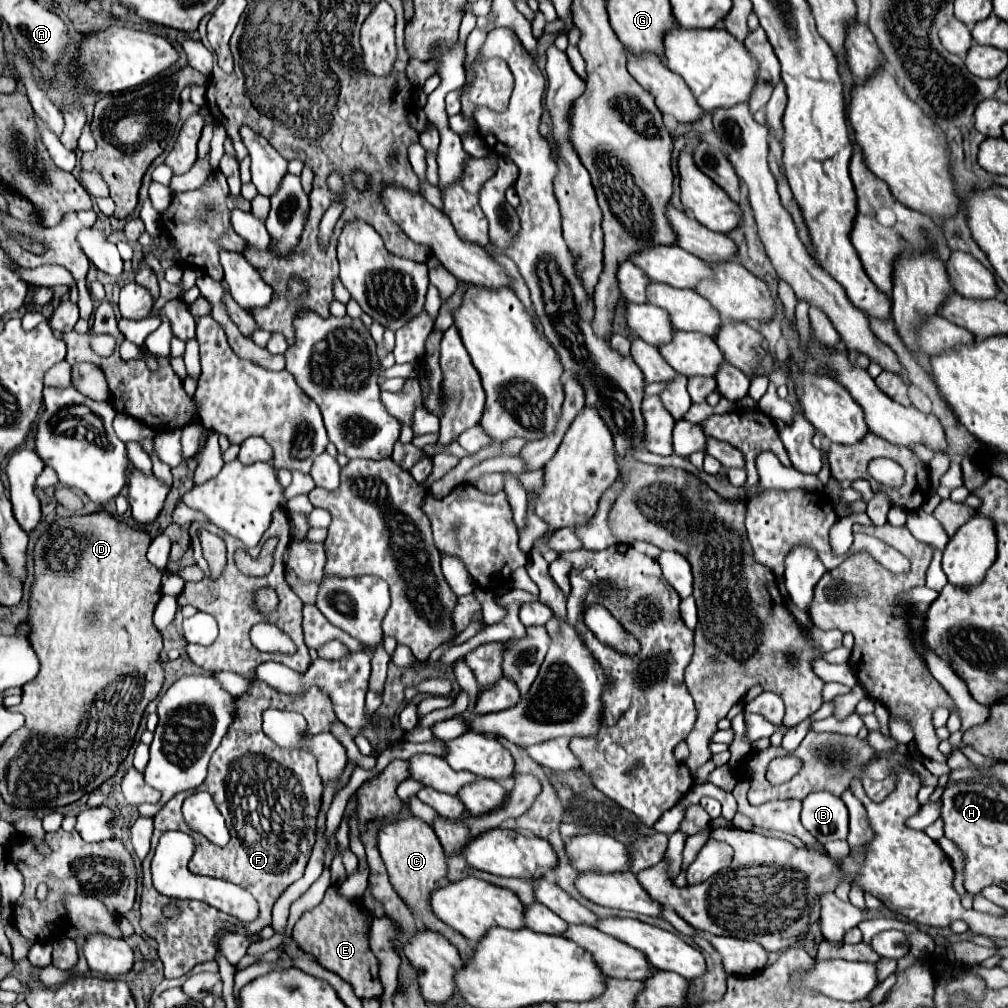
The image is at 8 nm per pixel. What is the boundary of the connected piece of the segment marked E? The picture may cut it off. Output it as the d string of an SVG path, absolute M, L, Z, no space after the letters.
M331 885L325 891L323 901L297 921L295 943L301 947L301 951L313 955L321 967L347 981L355 989L357 997L367 999L383 995L383 985L379 981L379 961L369 947L369 933L369 921L363 907L347 901L347 897L339 893L339 887Z

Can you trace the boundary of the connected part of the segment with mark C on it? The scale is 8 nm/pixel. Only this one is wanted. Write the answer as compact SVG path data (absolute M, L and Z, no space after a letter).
M405 817L399 821L391 821L385 823L379 831L379 851L381 857L385 861L387 873L389 873L389 881L393 885L393 889L397 891L397 895L403 899L403 903L421 917L423 925L429 931L437 931L443 937L447 937L461 953L461 957L469 959L473 955L473 945L469 945L465 941L465 937L461 937L461 933L449 929L441 919L435 917L431 905L429 905L429 897L431 893L443 885L445 877L445 869L447 869L447 857L443 853L443 847L435 835L435 831L431 829L431 825L427 825L425 821L421 821L419 817Z

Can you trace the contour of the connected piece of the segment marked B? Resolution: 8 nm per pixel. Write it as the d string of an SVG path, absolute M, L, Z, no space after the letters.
M827 791L811 793L803 799L801 823L819 843L847 839L849 833L849 815L845 803Z

